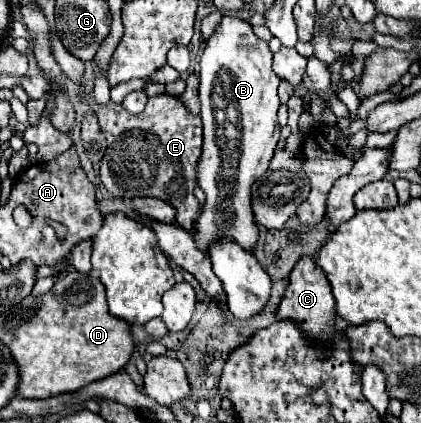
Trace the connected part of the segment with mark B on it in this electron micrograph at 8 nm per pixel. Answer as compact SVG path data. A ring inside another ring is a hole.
M222 17L222 23L206 41L200 59L200 105L204 121L204 147L198 169L198 185L206 193L202 213L194 223L196 245L206 251L214 239L230 237L252 251L258 227L250 207L250 185L264 175L280 139L276 119L278 75L272 69L272 51L258 39L252 25L244 19Z

